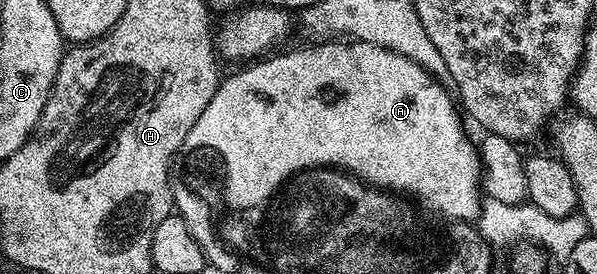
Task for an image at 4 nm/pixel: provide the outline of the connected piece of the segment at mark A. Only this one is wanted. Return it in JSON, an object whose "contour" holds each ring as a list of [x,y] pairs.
{"contour":[[[322,40],[317,44],[310,44],[314,46],[306,46],[303,50],[290,50],[287,54],[278,54],[275,53],[273,56],[263,57],[261,60],[255,61],[253,64],[247,65],[245,68],[239,69],[242,70],[239,74],[234,74],[231,78],[223,77],[218,83],[218,91],[212,96],[212,100],[208,104],[208,108],[204,108],[204,112],[200,116],[200,120],[196,120],[196,124],[192,128],[192,132],[188,132],[186,137],[186,146],[215,146],[216,148],[224,148],[225,150],[230,151],[230,159],[232,160],[232,180],[240,184],[240,189],[242,191],[242,199],[244,204],[252,204],[256,208],[261,207],[261,202],[266,202],[269,198],[273,199],[276,194],[276,183],[278,178],[283,178],[285,174],[289,173],[289,168],[294,166],[295,163],[300,163],[305,170],[317,166],[320,162],[343,162],[349,166],[358,166],[358,177],[362,178],[363,181],[370,184],[375,184],[376,182],[386,182],[386,186],[390,191],[406,191],[408,193],[415,193],[417,195],[422,195],[422,198],[430,198],[430,203],[433,206],[441,206],[441,211],[447,211],[450,217],[460,218],[463,220],[474,220],[481,215],[482,212],[482,203],[484,201],[483,191],[480,189],[480,183],[484,178],[484,171],[482,168],[482,159],[480,157],[479,151],[476,149],[475,143],[474,146],[470,143],[470,138],[466,135],[466,130],[462,127],[462,118],[463,115],[460,113],[459,107],[456,105],[455,99],[454,102],[450,99],[451,91],[441,86],[439,79],[435,75],[430,74],[424,69],[420,64],[413,62],[411,58],[406,58],[403,54],[397,54],[391,50],[385,50],[379,46],[374,46],[370,42],[359,42],[357,40]]]}

